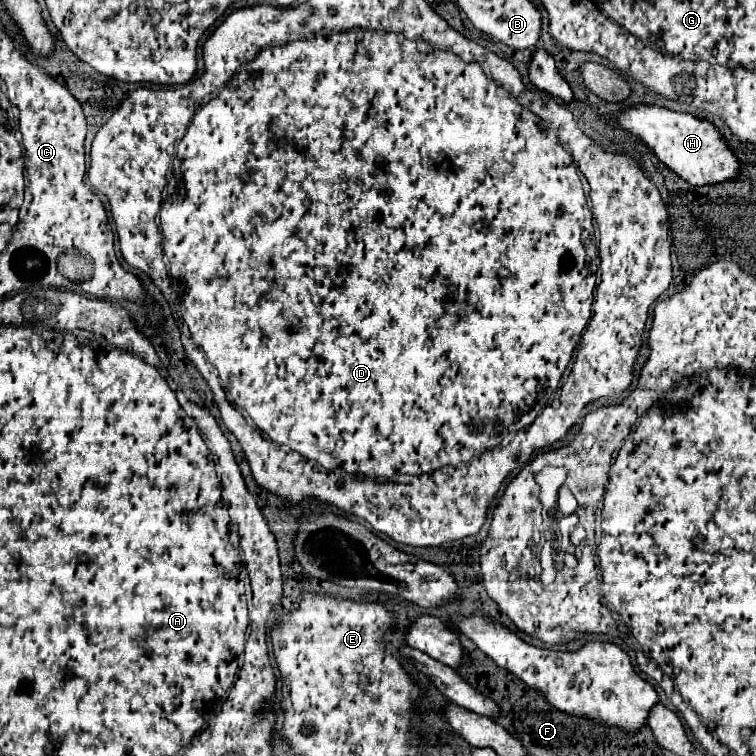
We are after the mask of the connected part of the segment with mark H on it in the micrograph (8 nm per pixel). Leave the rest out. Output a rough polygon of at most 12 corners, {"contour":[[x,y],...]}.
{"contour":[[659,106],[623,110],[645,140],[693,186],[739,176],[739,158],[705,118]]}

